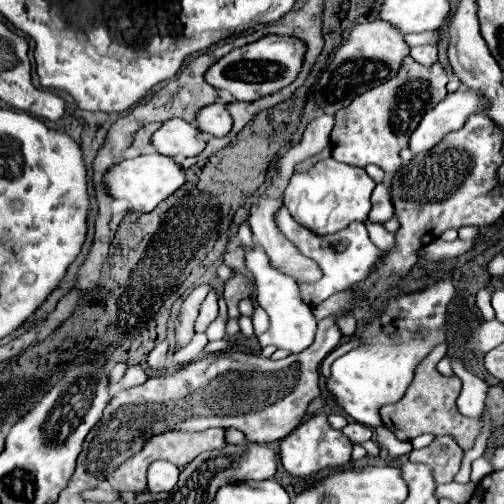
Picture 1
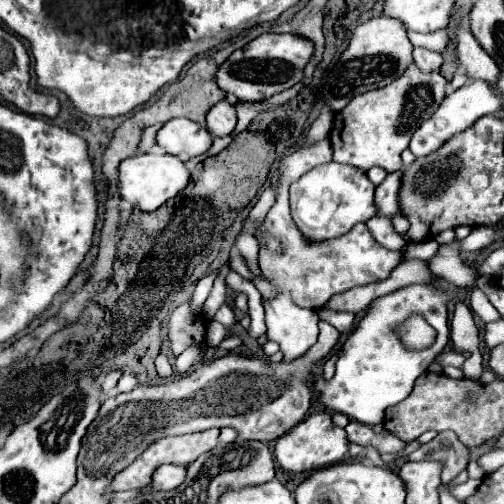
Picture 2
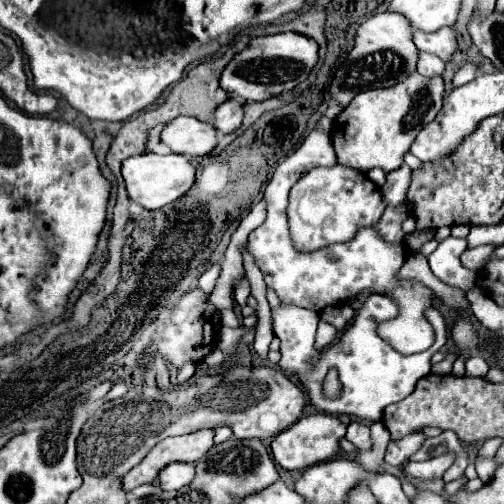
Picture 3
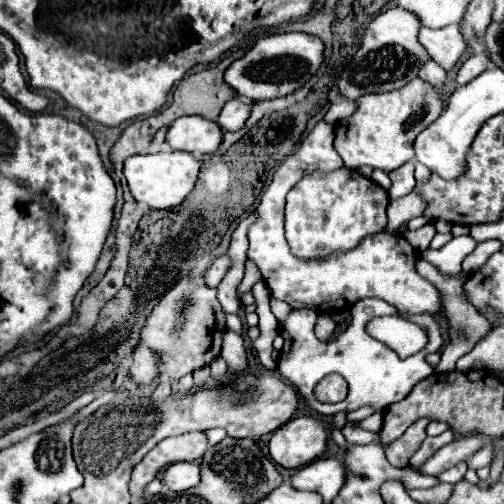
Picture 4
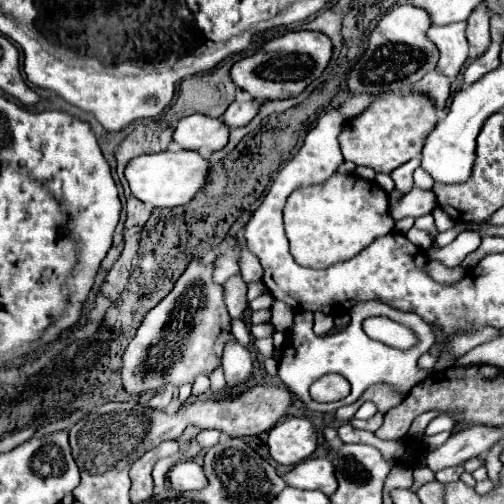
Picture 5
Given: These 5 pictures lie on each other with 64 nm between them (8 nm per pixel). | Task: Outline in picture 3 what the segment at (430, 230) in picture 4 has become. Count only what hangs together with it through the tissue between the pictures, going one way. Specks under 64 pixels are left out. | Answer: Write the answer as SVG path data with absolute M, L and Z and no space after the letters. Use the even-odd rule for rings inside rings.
M412 232L412 234L406 234L406 236L404 236L404 242L406 242L414 252L418 252L418 250L424 246L424 242L428 242L428 240L434 238L434 234L436 234L436 232Z

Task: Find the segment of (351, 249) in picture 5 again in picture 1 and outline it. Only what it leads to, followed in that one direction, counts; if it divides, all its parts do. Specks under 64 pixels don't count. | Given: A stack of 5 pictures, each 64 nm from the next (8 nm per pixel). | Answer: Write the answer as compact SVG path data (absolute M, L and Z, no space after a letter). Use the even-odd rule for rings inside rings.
M334 158L318 162L304 174L294 174L284 192L284 204L288 206L292 218L304 228L318 236L336 234L350 222L364 222L372 208L370 194L374 190L374 180L364 168L350 164L340 164Z

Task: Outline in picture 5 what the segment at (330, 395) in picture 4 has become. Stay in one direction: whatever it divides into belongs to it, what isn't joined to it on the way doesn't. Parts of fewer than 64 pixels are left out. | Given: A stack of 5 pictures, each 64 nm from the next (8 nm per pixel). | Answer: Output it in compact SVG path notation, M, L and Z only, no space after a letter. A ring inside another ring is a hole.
M326 374L310 386L310 396L316 402L334 402L350 394L350 384L342 374Z

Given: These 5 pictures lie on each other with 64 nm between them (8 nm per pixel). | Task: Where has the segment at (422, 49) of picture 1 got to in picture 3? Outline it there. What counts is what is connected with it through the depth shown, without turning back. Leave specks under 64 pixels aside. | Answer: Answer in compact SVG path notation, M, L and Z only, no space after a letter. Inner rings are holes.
M420 52L418 60L418 72L422 76L442 76L444 72L444 62L438 56L432 56L428 52Z

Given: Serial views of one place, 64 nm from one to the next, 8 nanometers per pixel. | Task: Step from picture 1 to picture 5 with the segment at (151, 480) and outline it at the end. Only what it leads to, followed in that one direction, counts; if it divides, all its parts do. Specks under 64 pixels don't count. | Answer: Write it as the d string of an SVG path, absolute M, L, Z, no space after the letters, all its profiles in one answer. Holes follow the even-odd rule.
M184 460L184 462L176 464L168 472L168 478L170 478L172 488L178 492L196 492L208 484L202 466L194 460Z

